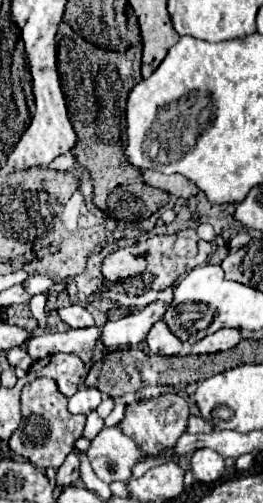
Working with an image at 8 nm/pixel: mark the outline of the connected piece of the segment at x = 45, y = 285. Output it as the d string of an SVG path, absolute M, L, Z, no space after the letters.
M33 275L26 279L26 290L31 296L44 291L56 291L59 293L66 287L66 282L54 282L48 276Z

